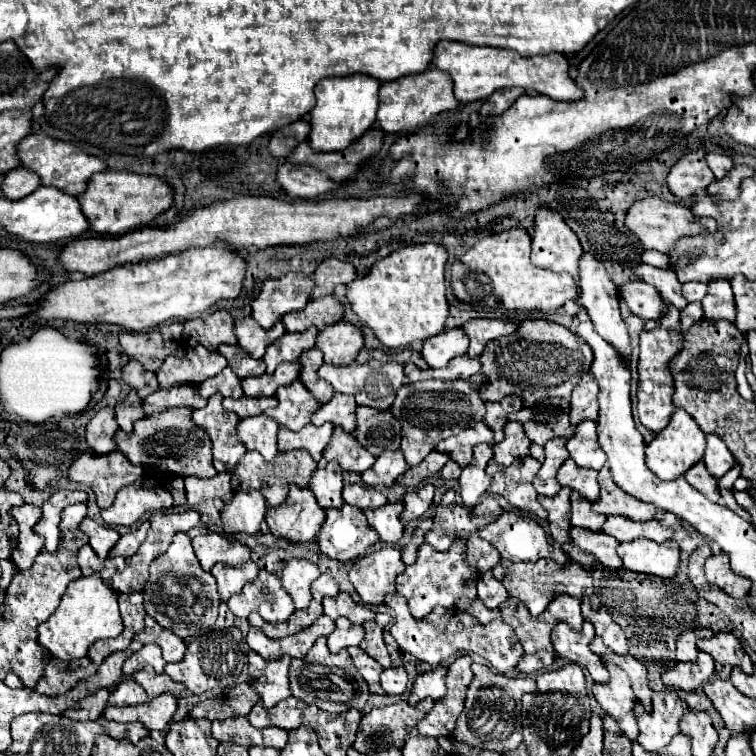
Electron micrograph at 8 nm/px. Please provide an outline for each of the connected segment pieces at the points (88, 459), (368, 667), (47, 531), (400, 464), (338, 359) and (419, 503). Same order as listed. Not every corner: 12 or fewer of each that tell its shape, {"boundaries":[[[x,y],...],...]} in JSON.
{"boundaries":[[[83,451],[69,481],[89,485],[99,509],[143,477],[121,451]],[[349,647],[355,667],[369,691],[383,695],[379,675],[383,667],[361,647]],[[57,491],[43,503],[35,533],[45,551],[59,549],[61,511],[87,501],[83,491]],[[401,451],[381,453],[361,473],[367,487],[391,487],[407,471]],[[347,321],[317,335],[325,363],[349,365],[363,335]],[[431,483],[405,493],[401,521],[419,519],[433,503]]]}

